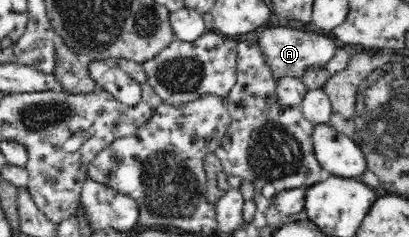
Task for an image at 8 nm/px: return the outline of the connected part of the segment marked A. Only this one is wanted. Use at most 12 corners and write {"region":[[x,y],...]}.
{"region":[[268,26],[257,42],[275,78],[323,68],[340,48],[314,32]]}

